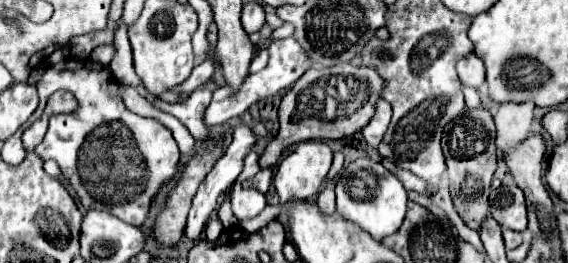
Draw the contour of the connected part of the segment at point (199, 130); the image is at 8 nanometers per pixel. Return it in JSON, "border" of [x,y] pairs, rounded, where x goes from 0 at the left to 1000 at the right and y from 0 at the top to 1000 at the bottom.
{"border":[[[345,338],[342,354],[335,354],[324,384],[303,399],[303,392],[289,392],[285,376],[271,376],[271,399],[289,422],[299,430],[306,445],[313,445],[327,490],[338,506],[338,521],[356,544],[356,536],[370,536],[370,483],[359,468],[359,422],[366,407],[366,392],[373,384],[373,346],[370,338]]]}

